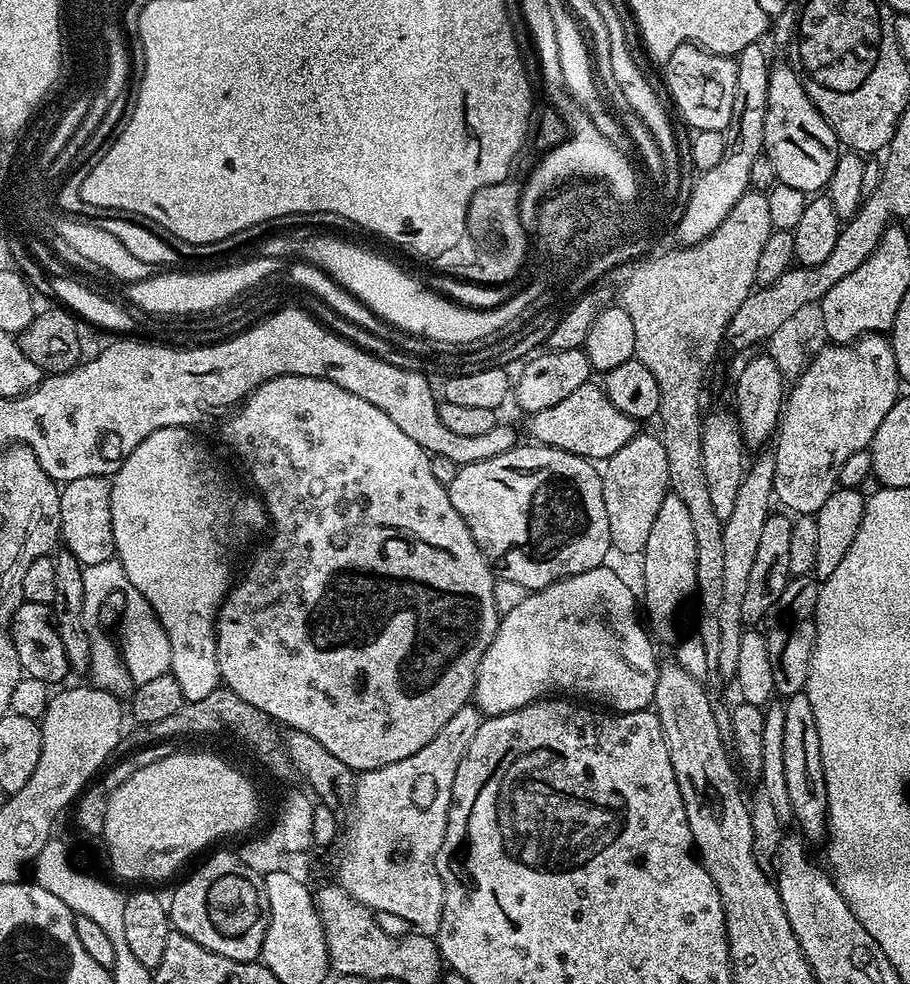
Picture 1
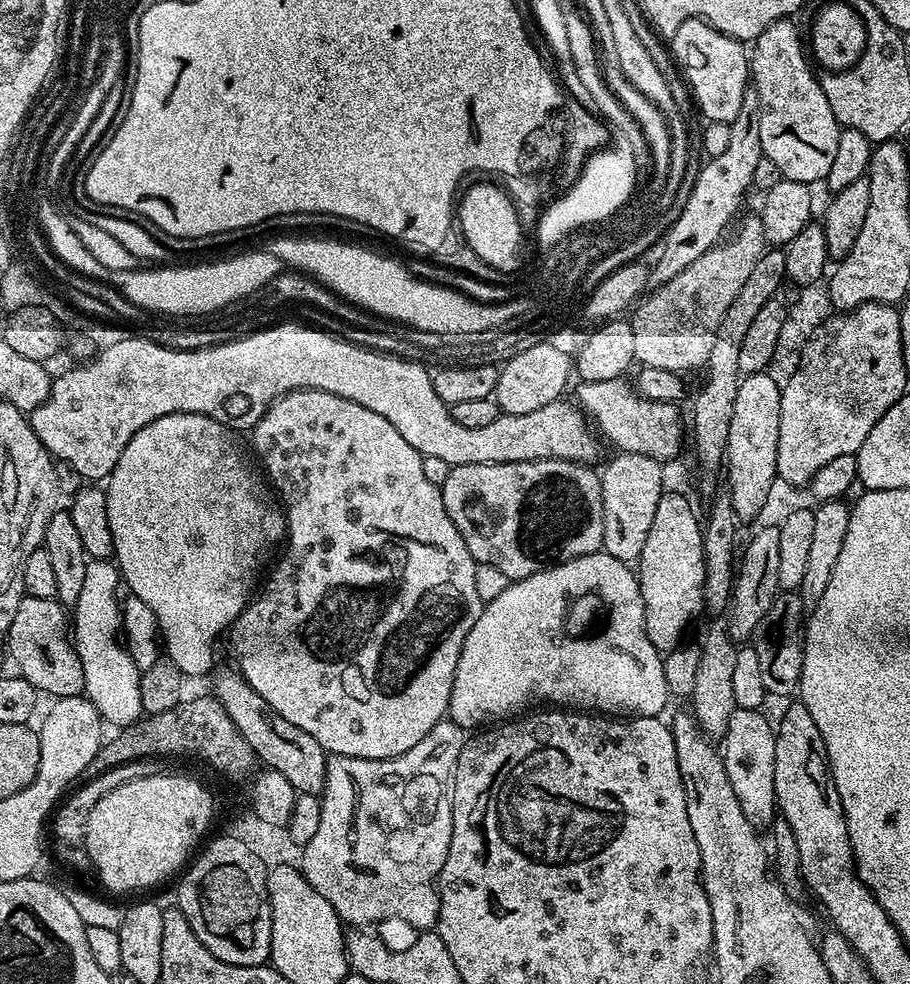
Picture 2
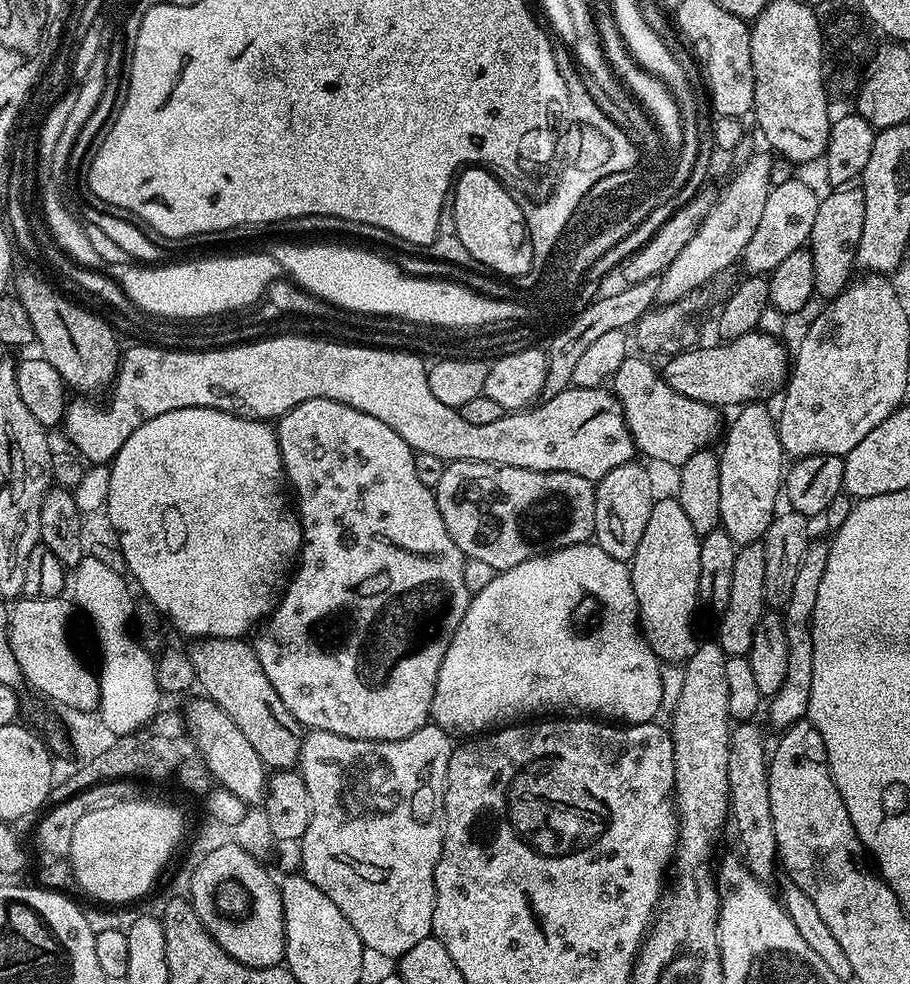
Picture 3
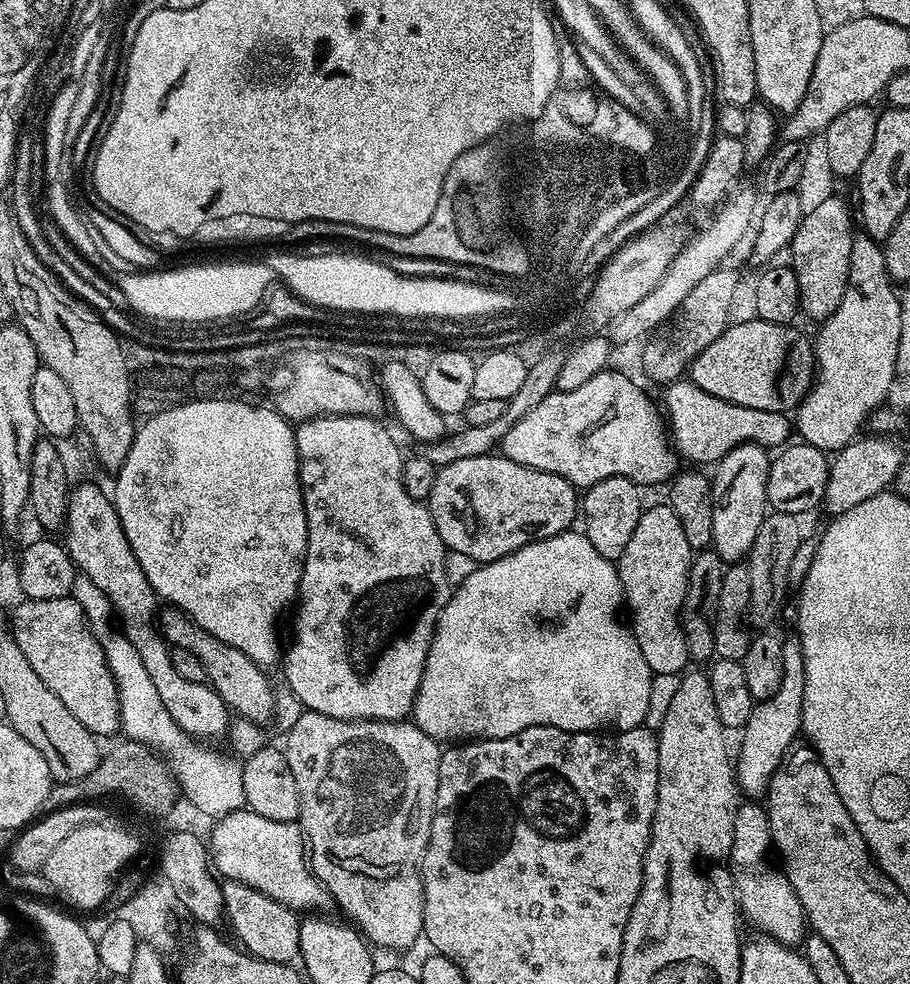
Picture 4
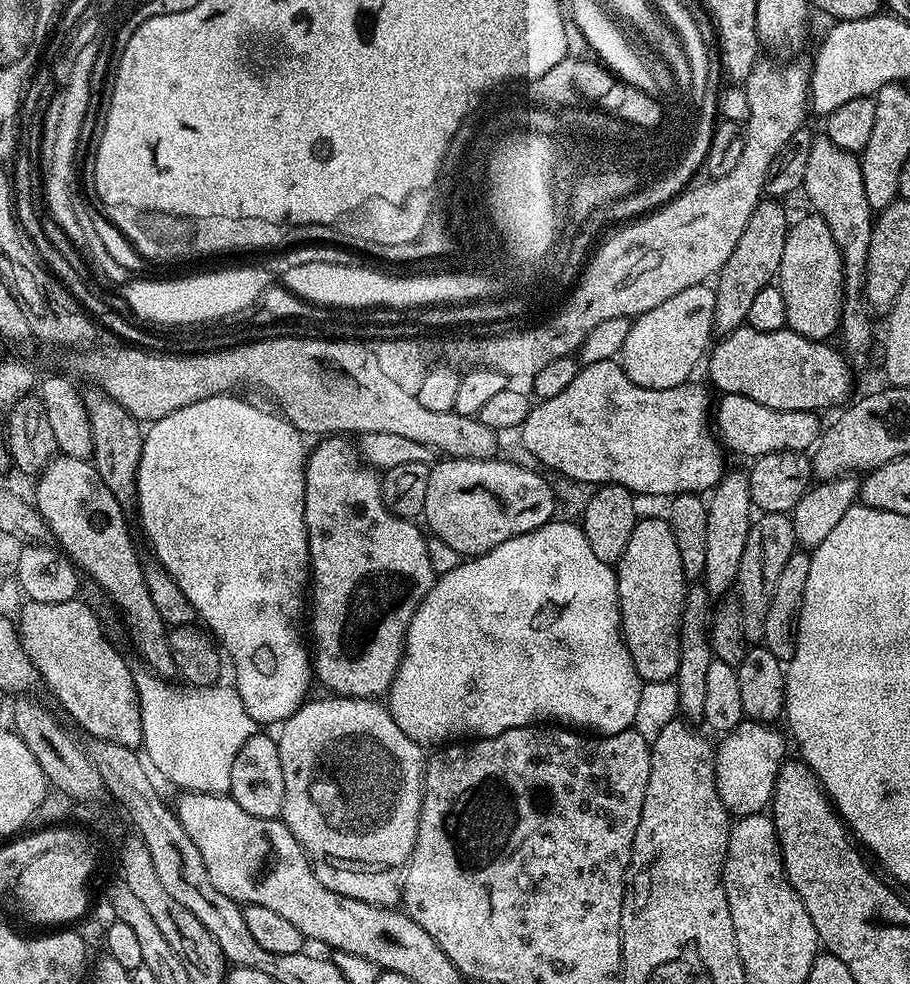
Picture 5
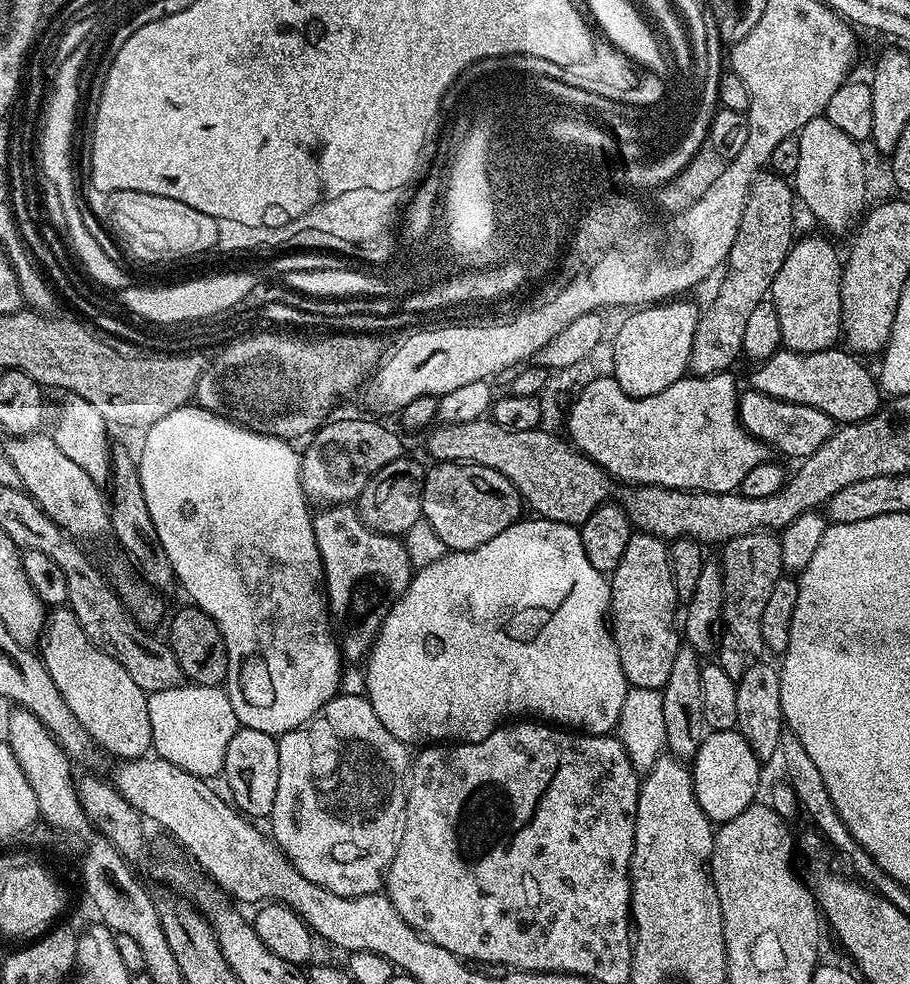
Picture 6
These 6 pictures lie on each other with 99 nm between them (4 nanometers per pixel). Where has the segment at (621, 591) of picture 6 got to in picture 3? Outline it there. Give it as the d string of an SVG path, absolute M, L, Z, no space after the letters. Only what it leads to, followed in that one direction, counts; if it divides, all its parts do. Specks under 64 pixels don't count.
M668 494L659 500L653 499L650 518L646 522L646 530L642 533L642 542L638 542L638 550L634 550L630 561L638 627L644 633L644 640L654 650L654 654L664 664L683 665L684 661L694 654L698 637L692 633L692 615L698 604L698 554L702 537L690 526L686 513L676 501L675 495Z

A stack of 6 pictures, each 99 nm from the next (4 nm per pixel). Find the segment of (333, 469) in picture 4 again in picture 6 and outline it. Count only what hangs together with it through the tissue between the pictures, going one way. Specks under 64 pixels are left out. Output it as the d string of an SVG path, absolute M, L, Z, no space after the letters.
M333 504L319 509L312 517L314 542L318 542L318 554L324 571L324 586L331 623L338 633L338 643L345 661L363 661L372 650L372 644L380 632L382 622L393 599L401 596L412 581L414 569L404 549L403 539L378 533L364 524L355 507Z

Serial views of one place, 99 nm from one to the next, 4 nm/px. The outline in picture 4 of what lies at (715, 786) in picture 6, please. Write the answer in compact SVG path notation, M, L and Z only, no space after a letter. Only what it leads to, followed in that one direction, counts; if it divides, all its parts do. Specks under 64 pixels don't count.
M799 635L783 637L782 646L782 686L770 697L753 703L752 713L742 729L744 736L740 740L740 753L734 756L736 783L743 795L748 798L760 798L765 795L778 766L793 747L795 736L802 732L802 702L806 692L806 670L802 658L802 646Z

